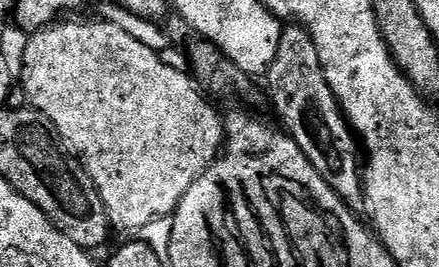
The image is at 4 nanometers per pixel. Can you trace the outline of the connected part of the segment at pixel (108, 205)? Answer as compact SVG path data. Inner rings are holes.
M70 20L29 35L30 43L22 54L22 90L27 103L46 117L59 143L90 177L115 231L142 230L157 218L169 219L188 188L223 153L223 115L205 102L189 73L181 74L162 62L161 53L146 48L114 24L66 21Z

